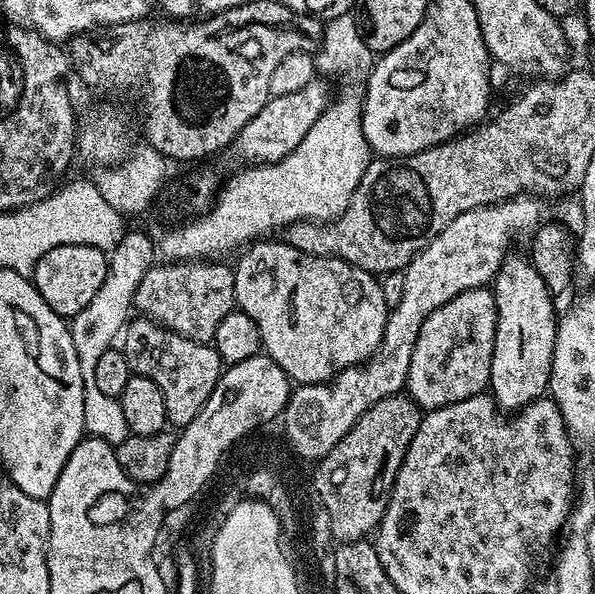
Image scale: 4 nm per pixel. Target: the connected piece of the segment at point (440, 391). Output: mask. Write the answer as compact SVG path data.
M489 288L473 289L456 295L456 299L448 299L428 319L424 319L424 327L420 327L420 335L416 339L416 347L412 351L412 363L408 363L405 392L418 404L419 409L429 411L448 407L452 403L460 403L472 395L483 392L489 386L492 371L492 351L496 347L496 303L494 294Z

